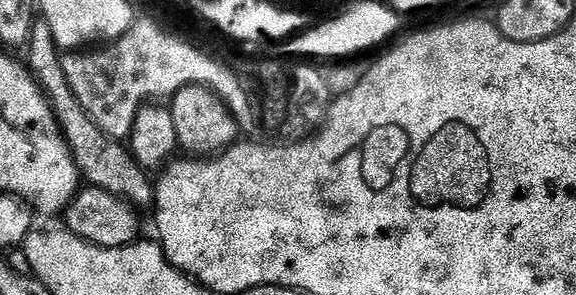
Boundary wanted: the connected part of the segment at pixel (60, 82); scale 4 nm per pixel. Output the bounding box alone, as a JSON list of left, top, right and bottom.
[27,23,155,211]

